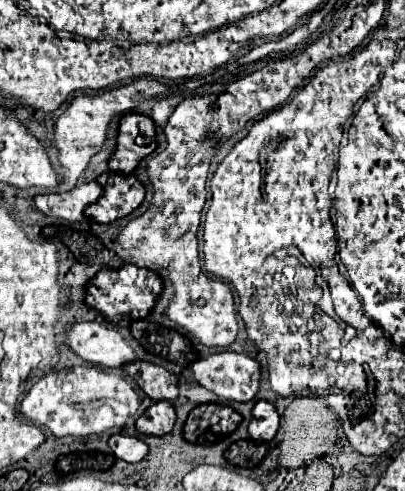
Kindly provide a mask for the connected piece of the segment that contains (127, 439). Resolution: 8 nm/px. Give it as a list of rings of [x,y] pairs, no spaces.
[[[115,434],[109,438],[109,446],[115,452],[117,458],[125,460],[125,462],[139,462],[147,456],[149,446],[133,436],[125,436],[125,434]]]

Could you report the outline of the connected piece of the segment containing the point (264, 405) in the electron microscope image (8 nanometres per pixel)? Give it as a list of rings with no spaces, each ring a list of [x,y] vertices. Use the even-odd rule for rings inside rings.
[[[259,400],[253,408],[253,418],[249,424],[249,434],[253,440],[269,442],[279,430],[279,414],[275,406],[267,400]]]

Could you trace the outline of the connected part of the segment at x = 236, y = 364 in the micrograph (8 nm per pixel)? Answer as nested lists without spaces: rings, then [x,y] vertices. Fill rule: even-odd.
[[[235,352],[211,354],[191,366],[195,380],[225,400],[249,402],[255,398],[261,380],[261,364],[255,358]]]

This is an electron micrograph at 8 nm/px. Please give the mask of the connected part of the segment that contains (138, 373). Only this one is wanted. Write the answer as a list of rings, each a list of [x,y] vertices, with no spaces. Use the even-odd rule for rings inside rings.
[[[131,362],[125,366],[125,372],[135,378],[139,388],[153,400],[169,400],[173,402],[179,394],[177,390],[177,376],[161,366],[151,362]]]

